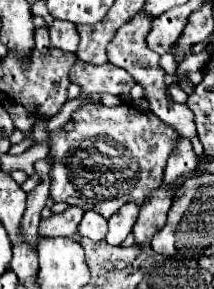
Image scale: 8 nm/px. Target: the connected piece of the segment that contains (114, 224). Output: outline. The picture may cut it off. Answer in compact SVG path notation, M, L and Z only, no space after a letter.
M126 204L122 206L122 210L118 210L110 220L108 220L108 234L106 234L106 242L110 246L120 246L126 236L132 232L132 226L138 218L138 206L134 204Z

